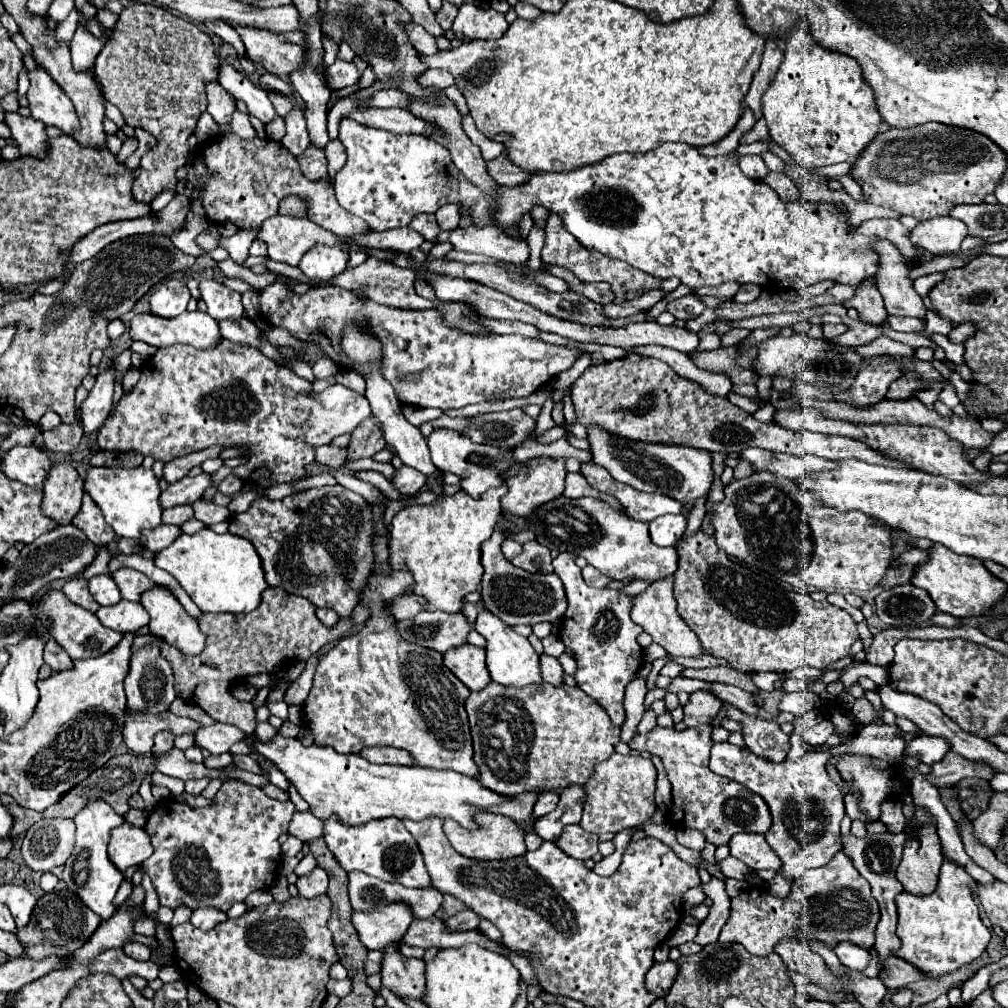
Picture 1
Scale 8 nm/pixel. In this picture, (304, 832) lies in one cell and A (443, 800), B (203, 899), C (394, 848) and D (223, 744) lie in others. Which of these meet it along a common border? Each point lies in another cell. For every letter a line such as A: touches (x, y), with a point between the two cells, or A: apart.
A: touches (315, 816)
B: touches (290, 821)
C: touches (323, 829)
D: apart

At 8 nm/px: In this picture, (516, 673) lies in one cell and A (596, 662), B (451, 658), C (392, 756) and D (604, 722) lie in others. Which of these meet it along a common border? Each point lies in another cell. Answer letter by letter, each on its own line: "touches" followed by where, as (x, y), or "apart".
A: apart
B: touches (486, 665)
C: apart
D: touches (514, 685)

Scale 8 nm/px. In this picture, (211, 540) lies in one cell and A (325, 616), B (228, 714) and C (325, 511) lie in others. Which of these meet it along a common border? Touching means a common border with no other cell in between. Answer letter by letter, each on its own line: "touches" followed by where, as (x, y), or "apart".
A: apart
B: touches (239, 612)
C: touches (255, 551)

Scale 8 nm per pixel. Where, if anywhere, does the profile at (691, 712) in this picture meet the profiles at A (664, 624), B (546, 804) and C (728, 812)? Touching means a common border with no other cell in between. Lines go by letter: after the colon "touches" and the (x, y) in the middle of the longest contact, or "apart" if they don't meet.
A: apart
B: apart
C: touches (698, 725)

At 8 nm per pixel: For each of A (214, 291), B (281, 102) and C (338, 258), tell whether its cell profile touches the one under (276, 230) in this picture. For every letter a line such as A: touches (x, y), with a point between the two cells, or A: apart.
A: apart
B: apart
C: touches (321, 243)

